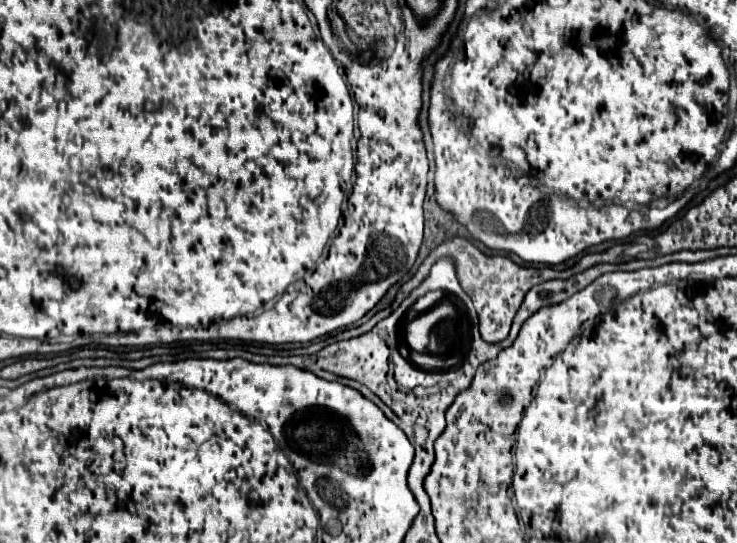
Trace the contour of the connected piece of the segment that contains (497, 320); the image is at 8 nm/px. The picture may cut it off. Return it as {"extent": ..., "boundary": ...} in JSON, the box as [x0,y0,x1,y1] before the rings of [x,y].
{"extent":[401,236,539,342],"boundary":[[[455,236],[455,238],[443,240],[437,248],[433,248],[427,254],[427,258],[421,262],[419,270],[401,286],[401,292],[407,296],[429,274],[431,264],[437,258],[447,256],[447,254],[451,254],[455,258],[459,282],[465,288],[465,292],[473,298],[473,304],[475,304],[477,314],[479,314],[479,330],[481,330],[481,336],[487,342],[501,342],[501,340],[505,340],[507,334],[509,334],[513,316],[519,310],[525,294],[539,282],[539,270],[537,268],[517,266],[509,256],[487,256],[487,254],[479,252],[479,248],[469,238]]]}

